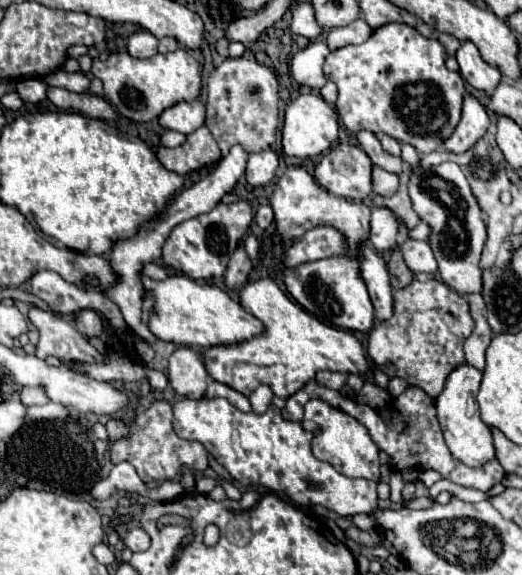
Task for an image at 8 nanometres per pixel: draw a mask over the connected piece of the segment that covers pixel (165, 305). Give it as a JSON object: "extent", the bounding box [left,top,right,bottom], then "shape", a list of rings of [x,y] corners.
{"extent":[145,276,265,348],"shape":[[[145,276],[145,290],[151,290],[155,296],[155,306],[149,316],[149,330],[163,342],[213,348],[241,344],[263,334],[265,330],[259,318],[245,312],[237,300],[231,300],[229,294],[217,286],[197,284],[187,276],[171,276],[163,282],[155,282]]]}

